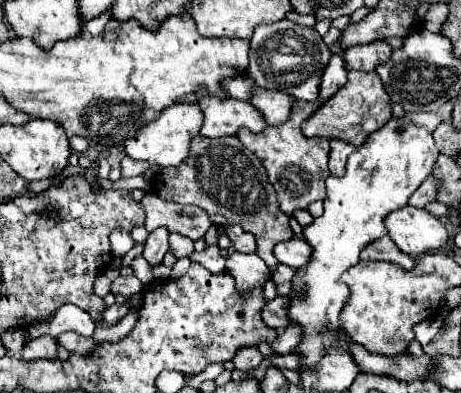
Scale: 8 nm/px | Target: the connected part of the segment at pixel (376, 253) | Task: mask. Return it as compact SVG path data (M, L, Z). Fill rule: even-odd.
M389 237L379 239L377 243L371 243L363 253L361 253L361 261L389 261L389 263L397 263L403 269L413 269L415 261L401 253L401 249L397 249L397 245L393 245L393 241L389 241Z

